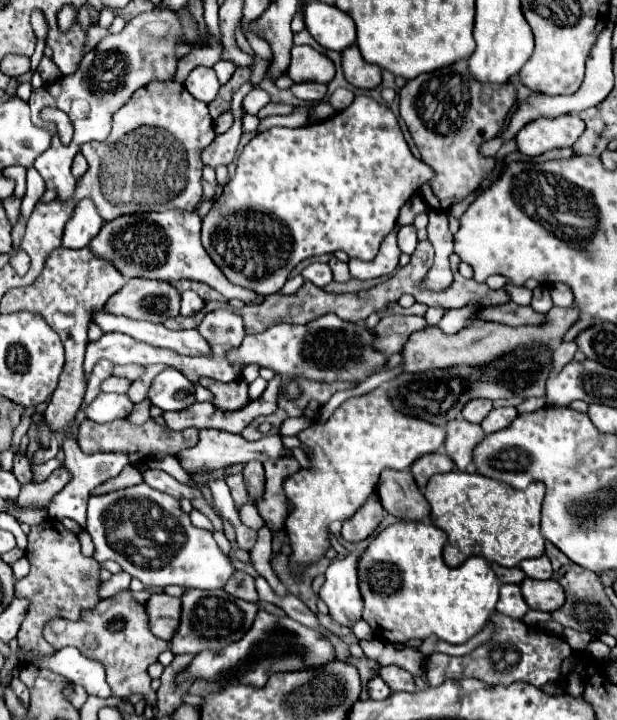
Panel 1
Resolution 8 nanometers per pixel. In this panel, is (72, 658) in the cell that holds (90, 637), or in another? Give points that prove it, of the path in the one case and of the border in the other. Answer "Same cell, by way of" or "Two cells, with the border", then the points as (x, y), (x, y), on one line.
Two cells, with the border (57, 650), (69, 646), (76, 647), (76, 649), (82, 652), (82, 655), (102, 663), (104, 669), (106, 669), (106, 683), (110, 686), (113, 695)

